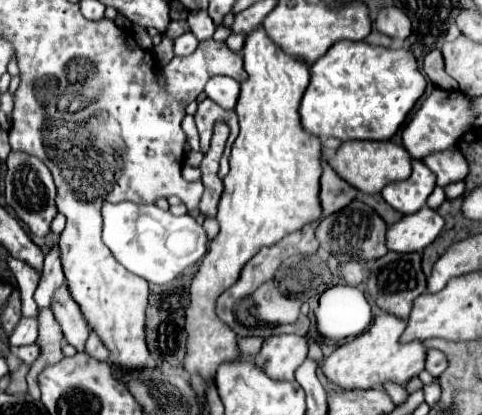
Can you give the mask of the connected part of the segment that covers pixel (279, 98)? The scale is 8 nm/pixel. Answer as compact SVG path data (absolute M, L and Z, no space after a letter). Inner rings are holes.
M260 25L252 33L248 33L244 49L244 69L248 73L248 79L242 83L240 99L236 105L236 113L240 119L240 135L236 137L230 153L230 173L224 177L224 193L218 205L218 223L220 233L210 243L206 257L202 259L202 265L198 273L192 279L190 285L190 307L186 309L186 331L188 331L188 353L184 359L184 369L190 373L190 383L194 391L202 397L204 395L204 375L208 379L214 379L214 373L220 363L236 359L240 353L236 349L236 333L224 325L218 315L214 313L216 297L226 291L230 285L236 283L240 269L258 253L264 245L278 243L284 235L298 231L302 225L312 223L320 217L320 203L318 203L318 191L320 191L320 139L312 137L302 131L300 117L298 117L298 105L302 99L302 93L308 87L310 81L310 67L302 59L294 59L286 55L276 43L268 41L266 29Z

